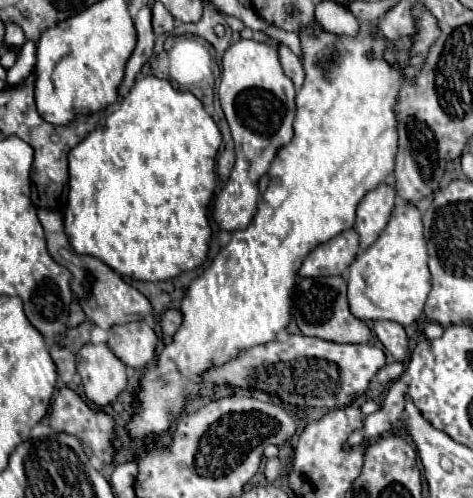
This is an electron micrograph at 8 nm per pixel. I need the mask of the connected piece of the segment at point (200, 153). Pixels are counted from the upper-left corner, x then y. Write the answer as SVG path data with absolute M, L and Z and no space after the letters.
M152 74L138 78L118 110L108 114L104 124L90 132L68 156L70 194L64 228L72 248L78 254L100 258L112 270L134 280L168 280L200 266L212 234L208 204L216 188L216 154L220 144L222 134L218 126L194 94L180 92L168 80Z

